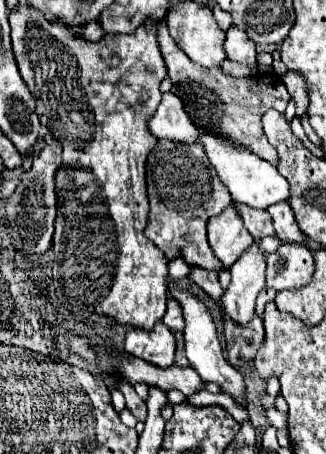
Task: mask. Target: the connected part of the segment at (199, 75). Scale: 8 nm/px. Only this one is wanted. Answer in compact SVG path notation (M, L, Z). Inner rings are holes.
M166 19L162 23L144 23L144 27L156 29L158 45L160 45L166 69L168 69L168 77L172 79L172 93L182 97L192 121L202 127L230 135L236 143L242 143L244 147L254 151L258 157L276 165L278 153L264 137L260 119L268 109L280 109L284 113L284 109L290 101L290 95L288 95L282 79L278 79L272 73L256 73L250 77L228 77L220 71L220 67L218 67L218 71L216 71L216 67L210 67L210 69L200 67L200 65L192 63L186 57L186 53L178 47L178 43L170 37Z

